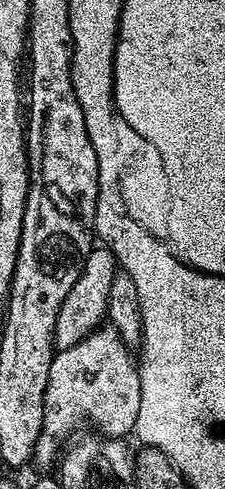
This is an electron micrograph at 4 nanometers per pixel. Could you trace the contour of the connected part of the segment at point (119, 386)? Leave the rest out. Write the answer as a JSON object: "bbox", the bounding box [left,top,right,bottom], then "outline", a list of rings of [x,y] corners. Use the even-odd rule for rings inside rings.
{"bbox":[37,325,141,464],"outline":[[[110,325],[100,326],[98,331],[86,335],[80,343],[73,345],[70,351],[56,350],[55,360],[49,365],[45,422],[39,433],[37,459],[43,463],[54,464],[64,446],[63,439],[70,440],[71,431],[77,430],[82,423],[95,423],[96,429],[99,430],[96,432],[118,440],[124,438],[126,431],[127,434],[134,432],[135,414],[141,409],[141,377],[137,373],[136,358],[132,358],[130,354],[132,355],[132,352],[127,344]]]}

